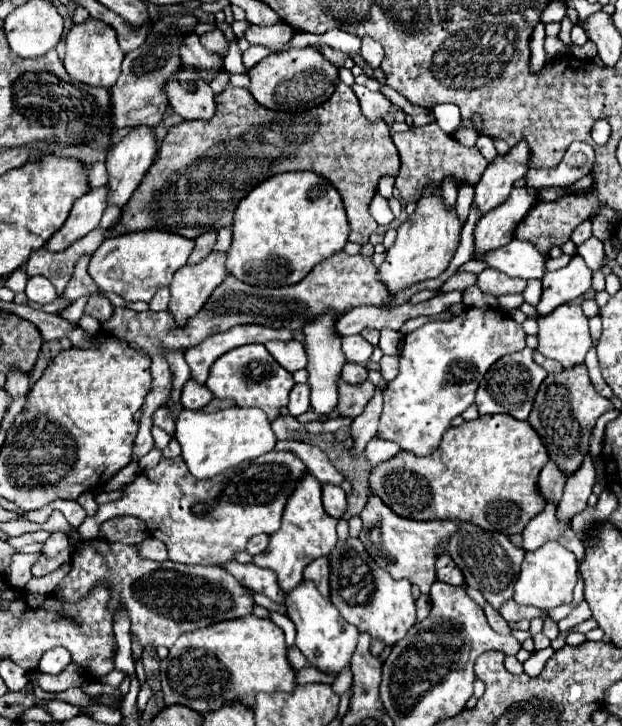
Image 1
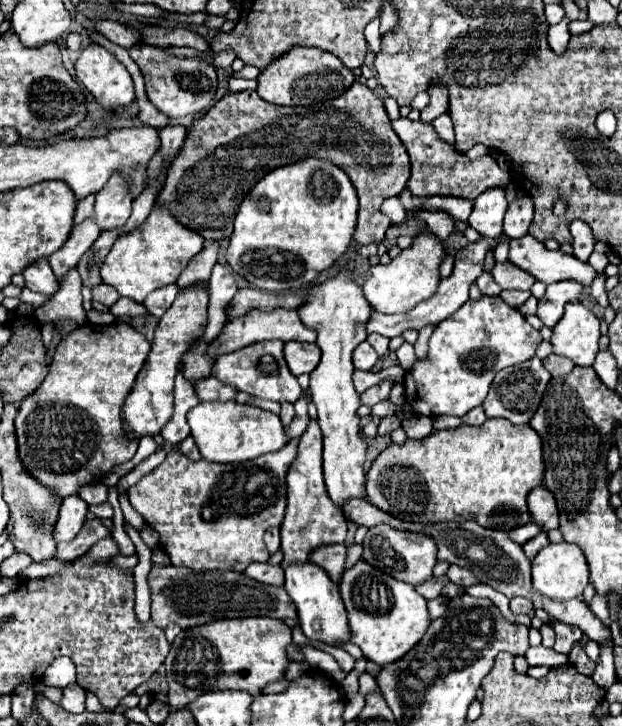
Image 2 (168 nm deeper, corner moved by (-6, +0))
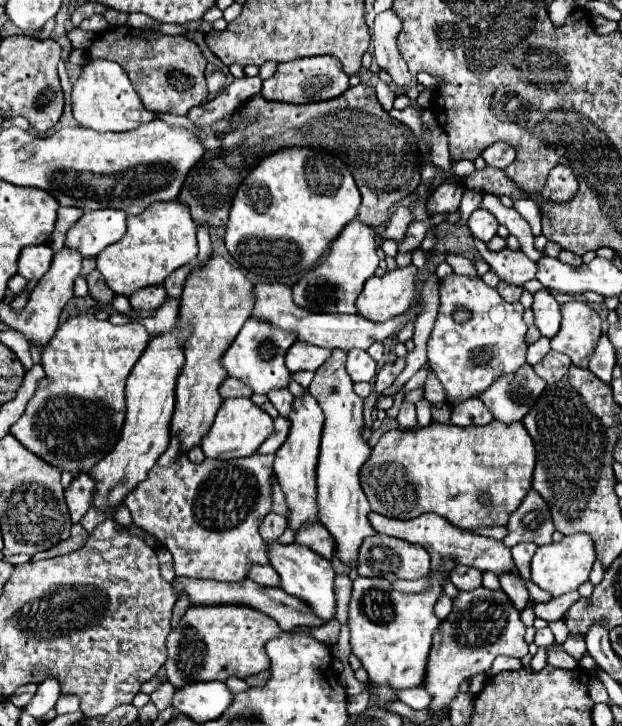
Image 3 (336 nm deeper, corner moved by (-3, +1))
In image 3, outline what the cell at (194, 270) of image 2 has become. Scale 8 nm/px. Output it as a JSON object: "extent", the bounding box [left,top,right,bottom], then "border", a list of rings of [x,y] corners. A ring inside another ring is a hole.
{"extent":[164,265,190,299],"border":[[[184,265],[184,267],[176,269],[172,275],[166,277],[164,289],[168,293],[168,299],[178,299],[182,295],[182,287],[184,287],[184,281],[186,281],[188,273],[190,273],[190,265]]]}

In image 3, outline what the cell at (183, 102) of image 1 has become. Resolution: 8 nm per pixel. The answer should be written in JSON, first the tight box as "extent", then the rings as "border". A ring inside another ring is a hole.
{"extent":[84,25,208,115],"border":[[[124,25],[98,33],[84,55],[84,63],[94,59],[108,59],[122,65],[148,111],[186,115],[192,107],[208,99],[204,79],[206,59],[192,39],[164,35],[154,27],[132,29]]]}

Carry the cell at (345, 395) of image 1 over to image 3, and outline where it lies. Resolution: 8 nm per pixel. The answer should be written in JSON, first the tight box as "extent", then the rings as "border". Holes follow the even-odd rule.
{"extent":[376,357,406,393],"border":[[[398,357],[396,361],[392,361],[392,363],[386,363],[386,365],[378,371],[378,375],[376,375],[376,391],[382,393],[384,389],[388,389],[388,387],[394,383],[396,375],[404,369],[404,365],[406,365],[406,361],[400,359],[400,357]]]}

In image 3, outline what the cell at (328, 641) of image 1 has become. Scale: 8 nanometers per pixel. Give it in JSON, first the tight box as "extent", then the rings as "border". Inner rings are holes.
{"extent":[266,539,336,621],"border":[[[278,539],[266,543],[268,547],[268,559],[272,563],[272,567],[278,571],[280,579],[282,579],[282,589],[302,601],[306,601],[314,613],[324,619],[330,621],[334,619],[336,613],[336,597],[334,597],[334,569],[332,563],[324,557],[320,557],[318,553],[314,553],[312,549],[298,545],[298,543],[288,543],[282,545]]]}

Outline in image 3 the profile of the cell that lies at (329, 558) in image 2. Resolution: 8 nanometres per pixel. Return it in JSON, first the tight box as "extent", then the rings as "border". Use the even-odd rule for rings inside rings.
{"extent":[296,521,334,559],"border":[[[318,521],[302,525],[302,529],[298,529],[298,533],[296,533],[296,543],[308,545],[312,551],[316,551],[318,555],[322,555],[326,559],[334,557],[334,539],[328,533],[328,529],[324,525],[320,525]]]}

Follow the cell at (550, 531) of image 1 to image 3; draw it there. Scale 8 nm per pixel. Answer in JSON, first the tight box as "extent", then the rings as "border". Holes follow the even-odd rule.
{"extent":[512,543,538,579],"border":[[[518,543],[512,547],[512,559],[522,579],[530,579],[530,559],[538,547],[532,543]]]}

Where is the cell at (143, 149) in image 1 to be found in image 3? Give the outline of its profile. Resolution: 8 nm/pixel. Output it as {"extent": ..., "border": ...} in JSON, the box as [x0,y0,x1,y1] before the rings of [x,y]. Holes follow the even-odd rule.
{"extent":[66,209,126,259],"border":[[[98,209],[84,213],[66,233],[66,247],[78,251],[84,259],[96,257],[108,245],[120,241],[126,233],[126,213],[120,209]]]}

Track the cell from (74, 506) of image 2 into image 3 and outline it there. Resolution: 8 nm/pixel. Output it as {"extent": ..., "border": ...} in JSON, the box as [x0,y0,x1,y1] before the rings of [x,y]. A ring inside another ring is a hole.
{"extent":[66,473,96,523],"border":[[[88,473],[76,475],[70,483],[70,487],[66,489],[66,503],[68,503],[70,517],[74,523],[78,523],[90,509],[94,489],[96,489],[96,481]]]}

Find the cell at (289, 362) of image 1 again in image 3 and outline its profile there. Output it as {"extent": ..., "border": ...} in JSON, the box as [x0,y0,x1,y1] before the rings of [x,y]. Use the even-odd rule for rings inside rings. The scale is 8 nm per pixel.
{"extent":[286,341,332,373],"border":[[[296,341],[288,353],[286,353],[286,367],[290,373],[296,371],[316,371],[328,357],[332,355],[330,349],[322,349],[322,347],[312,347],[304,341]]]}

